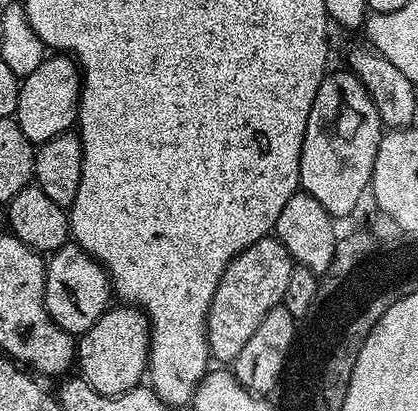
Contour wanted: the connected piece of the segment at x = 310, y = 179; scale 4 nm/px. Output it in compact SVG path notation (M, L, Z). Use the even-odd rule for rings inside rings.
M350 71L329 72L314 95L314 107L310 107L310 119L306 119L306 135L302 139L300 156L300 189L308 193L334 219L348 217L366 197L372 184L374 159L378 155L378 143L382 140L380 116L366 91L366 87Z

